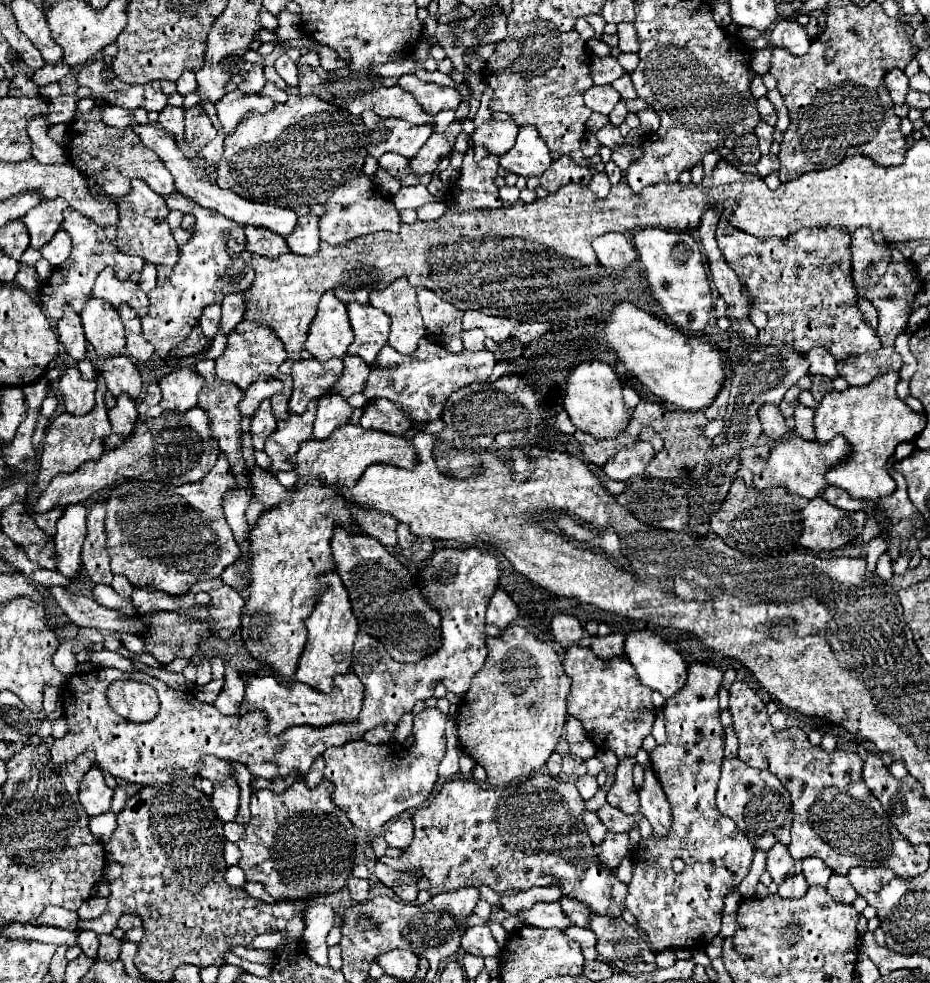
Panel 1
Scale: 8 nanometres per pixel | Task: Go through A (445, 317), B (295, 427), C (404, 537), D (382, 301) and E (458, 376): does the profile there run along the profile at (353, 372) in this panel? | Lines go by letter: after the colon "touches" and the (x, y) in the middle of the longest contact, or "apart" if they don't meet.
A: apart
B: apart
C: apart
D: apart
E: touches (367, 378)

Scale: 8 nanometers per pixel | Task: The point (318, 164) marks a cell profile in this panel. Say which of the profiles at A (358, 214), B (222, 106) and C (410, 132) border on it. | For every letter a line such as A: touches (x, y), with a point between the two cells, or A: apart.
A: touches (341, 185)
B: touches (248, 111)
C: touches (364, 136)

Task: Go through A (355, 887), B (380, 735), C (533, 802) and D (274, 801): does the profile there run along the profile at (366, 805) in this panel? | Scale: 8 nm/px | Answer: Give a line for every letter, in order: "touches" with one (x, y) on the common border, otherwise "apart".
A: apart
B: touches (374, 743)
C: touches (429, 796)
D: touches (337, 805)

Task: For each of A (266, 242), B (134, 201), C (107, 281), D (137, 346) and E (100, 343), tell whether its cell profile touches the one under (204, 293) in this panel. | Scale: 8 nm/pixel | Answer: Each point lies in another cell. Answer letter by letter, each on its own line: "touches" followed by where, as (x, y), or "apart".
A: touches (243, 238)
B: touches (177, 260)
C: touches (146, 307)
D: touches (145, 337)
E: apart

